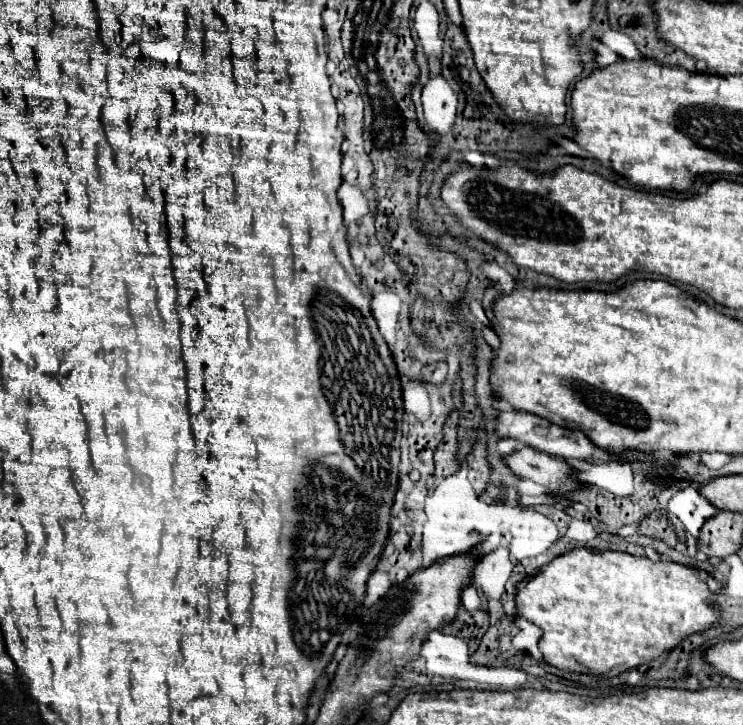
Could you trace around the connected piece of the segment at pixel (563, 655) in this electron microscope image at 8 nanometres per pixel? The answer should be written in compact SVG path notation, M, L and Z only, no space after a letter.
M572 549L540 567L532 577L518 583L516 611L542 629L540 651L546 663L576 673L594 673L604 677L620 675L626 669L640 667L660 653L674 649L684 635L702 633L718 619L710 607L706 583L686 565L650 561L622 551Z

